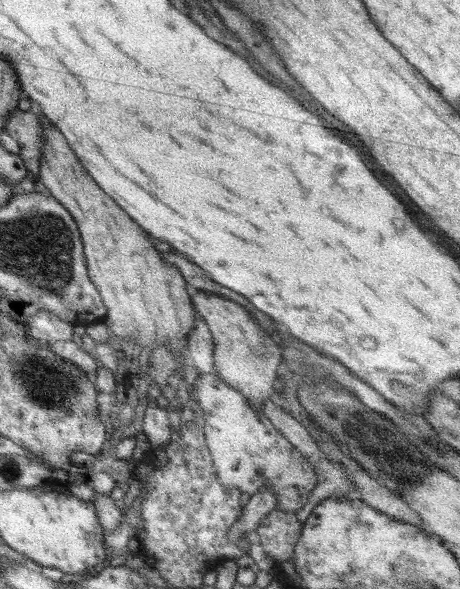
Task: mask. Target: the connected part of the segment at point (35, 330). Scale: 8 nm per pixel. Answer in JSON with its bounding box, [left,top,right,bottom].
[24,311,76,343]

